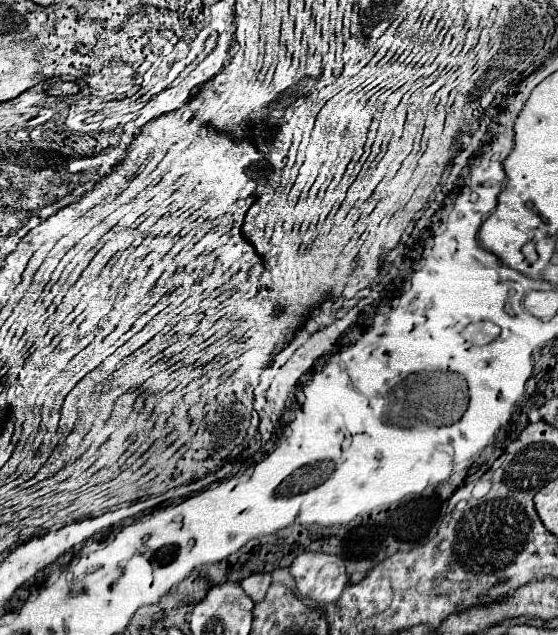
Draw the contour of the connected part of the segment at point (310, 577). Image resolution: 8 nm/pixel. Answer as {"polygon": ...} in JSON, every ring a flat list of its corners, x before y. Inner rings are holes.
{"polygon":[[303,552,291,564,297,592,317,604,335,602,349,582,345,562,335,554]]}

